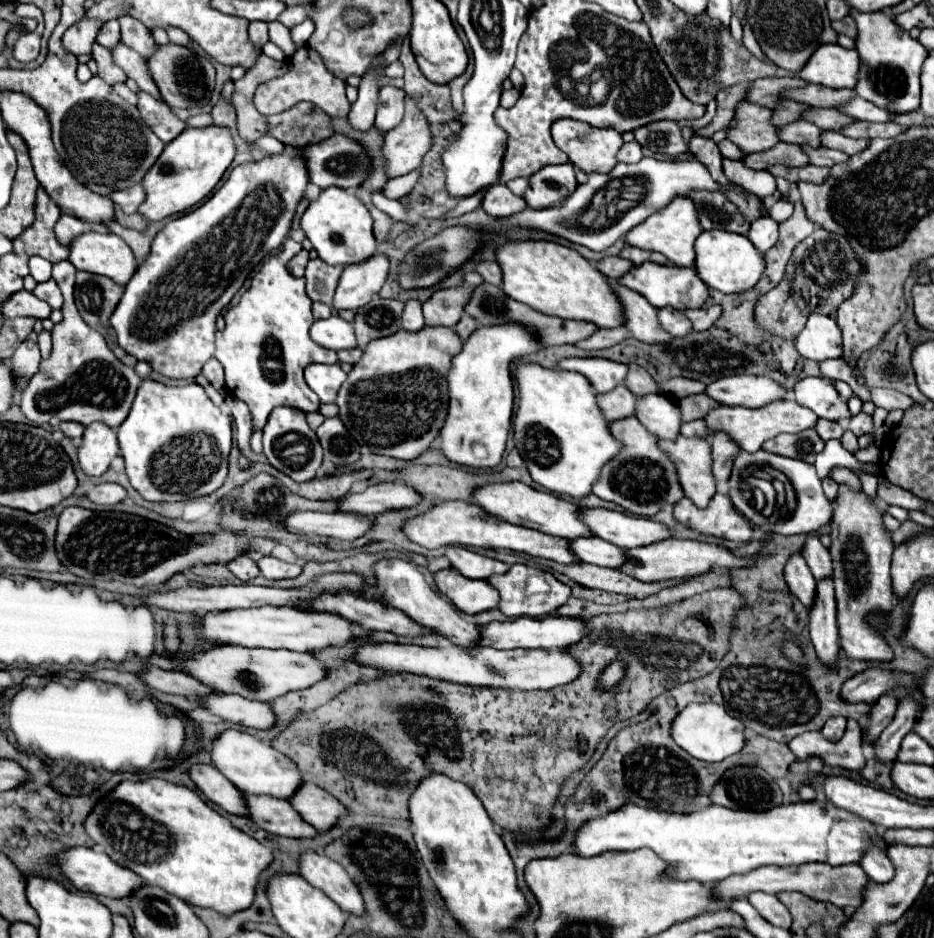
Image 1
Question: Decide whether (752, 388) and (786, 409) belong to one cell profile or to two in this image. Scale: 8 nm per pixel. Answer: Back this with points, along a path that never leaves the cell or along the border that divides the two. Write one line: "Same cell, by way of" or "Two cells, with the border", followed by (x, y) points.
Two cells, with the border (719, 404), (749, 407), (750, 409), (761, 409), (762, 407), (769, 405), (770, 403), (776, 402), (777, 400), (787, 399), (790, 397)

